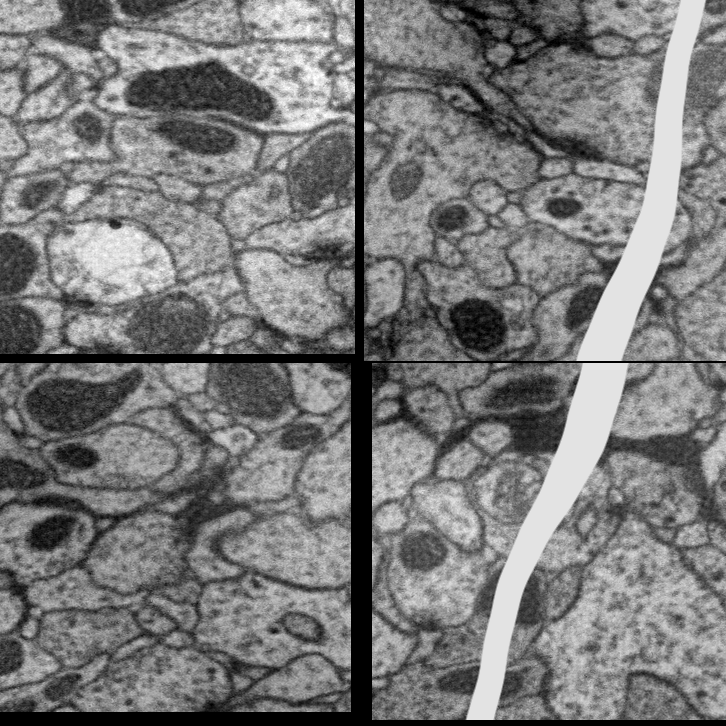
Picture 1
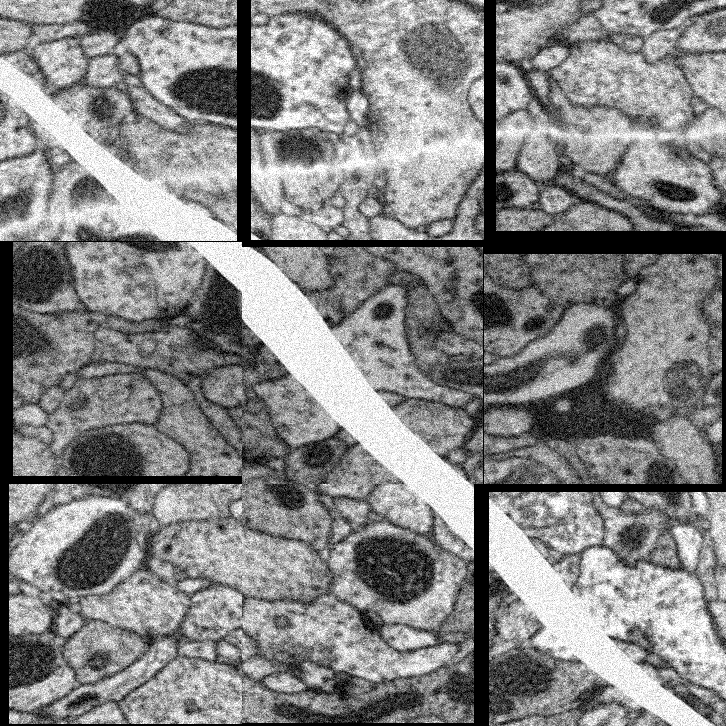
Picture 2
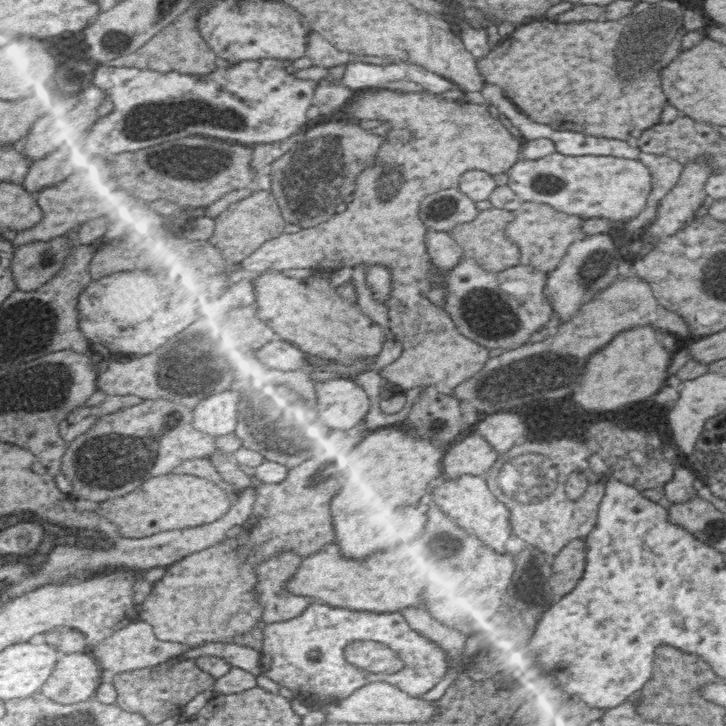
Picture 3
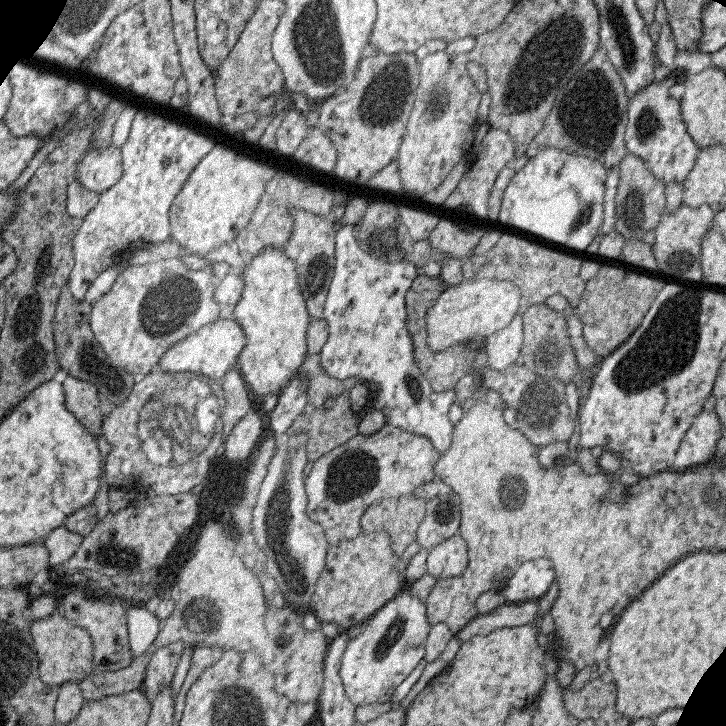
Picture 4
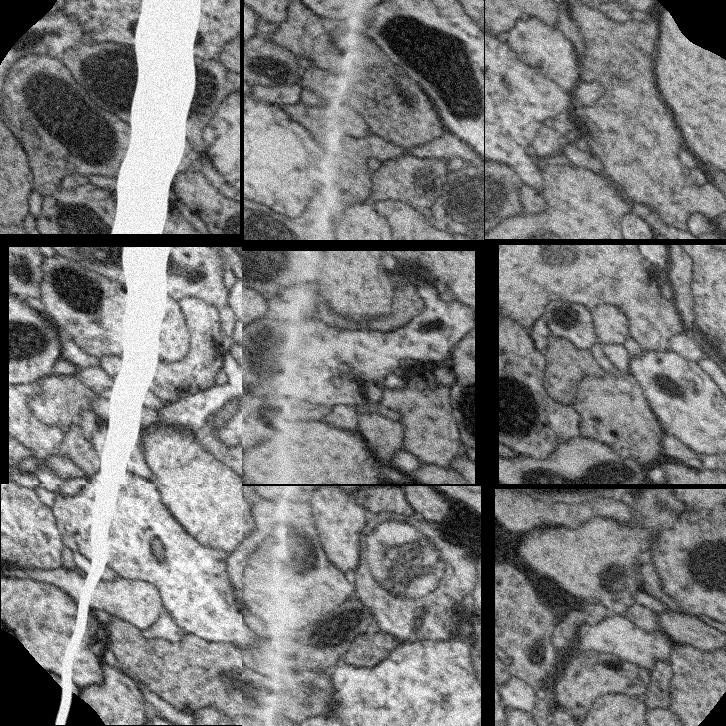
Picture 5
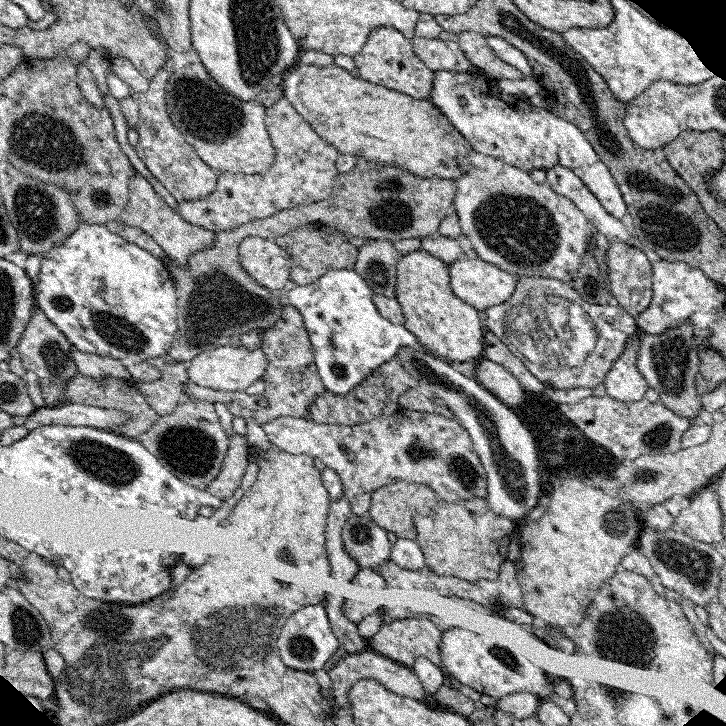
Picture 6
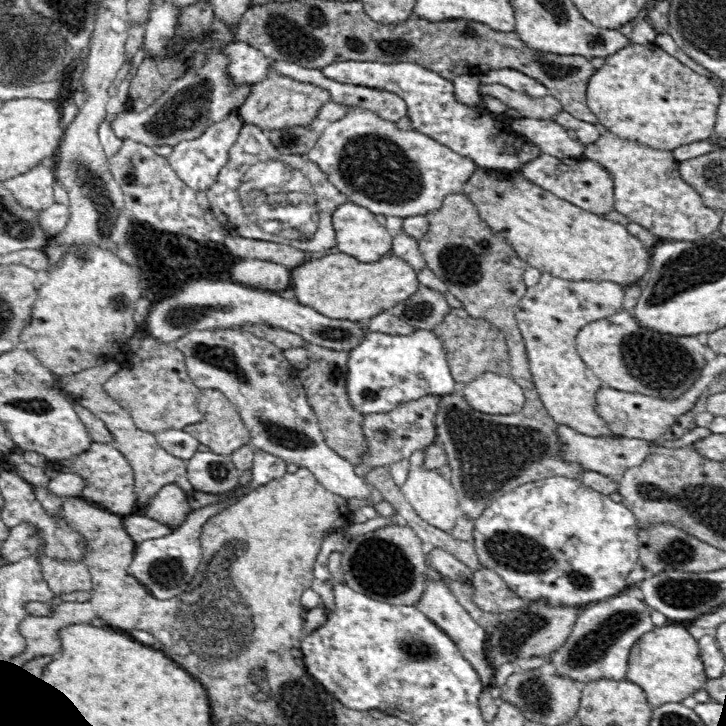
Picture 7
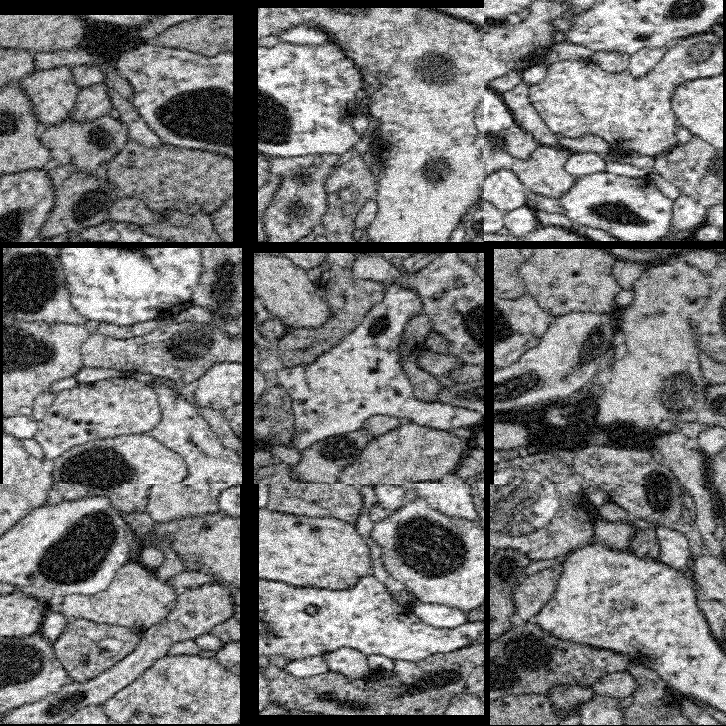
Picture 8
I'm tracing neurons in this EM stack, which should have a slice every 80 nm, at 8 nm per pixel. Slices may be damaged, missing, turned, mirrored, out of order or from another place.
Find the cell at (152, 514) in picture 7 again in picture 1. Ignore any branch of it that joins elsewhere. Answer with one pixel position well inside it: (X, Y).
(488, 196)

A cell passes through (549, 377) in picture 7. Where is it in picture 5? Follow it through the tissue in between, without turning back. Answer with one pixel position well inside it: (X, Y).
(197, 371)

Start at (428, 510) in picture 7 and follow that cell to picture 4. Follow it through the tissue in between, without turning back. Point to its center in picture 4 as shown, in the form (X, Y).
(477, 308)

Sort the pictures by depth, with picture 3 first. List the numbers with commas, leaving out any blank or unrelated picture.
3, 1, 5, 4, 8, 2, 6, 7

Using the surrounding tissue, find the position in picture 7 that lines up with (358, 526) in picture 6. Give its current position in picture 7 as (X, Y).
(225, 467)

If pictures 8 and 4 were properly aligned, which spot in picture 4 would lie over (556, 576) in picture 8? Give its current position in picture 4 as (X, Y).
(88, 424)

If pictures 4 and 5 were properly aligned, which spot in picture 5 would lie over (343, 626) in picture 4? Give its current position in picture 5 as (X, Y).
(661, 439)

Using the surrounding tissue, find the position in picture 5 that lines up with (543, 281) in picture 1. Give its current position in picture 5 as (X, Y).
(597, 426)

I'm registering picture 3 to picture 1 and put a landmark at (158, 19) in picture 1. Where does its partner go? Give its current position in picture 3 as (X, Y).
(135, 50)

